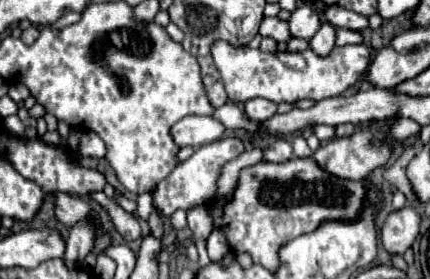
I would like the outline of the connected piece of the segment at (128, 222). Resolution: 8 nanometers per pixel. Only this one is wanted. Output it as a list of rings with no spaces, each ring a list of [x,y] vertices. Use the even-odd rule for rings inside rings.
[[[92,191],[90,197],[108,209],[108,213],[110,213],[116,229],[120,231],[120,235],[122,235],[126,241],[134,241],[134,239],[142,237],[142,229],[140,229],[138,219],[136,219],[132,213],[126,213],[124,209],[120,209],[114,201],[110,201],[104,191]]]

